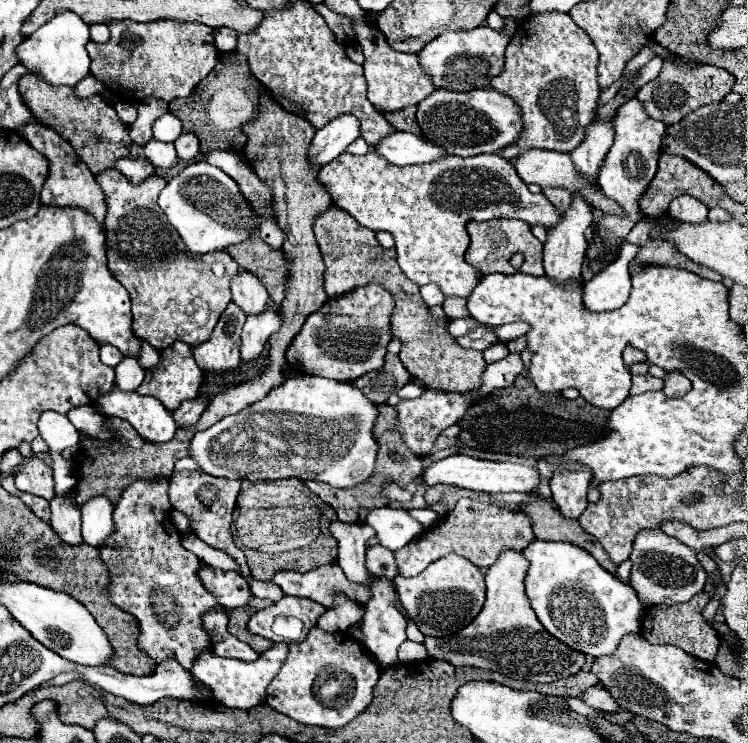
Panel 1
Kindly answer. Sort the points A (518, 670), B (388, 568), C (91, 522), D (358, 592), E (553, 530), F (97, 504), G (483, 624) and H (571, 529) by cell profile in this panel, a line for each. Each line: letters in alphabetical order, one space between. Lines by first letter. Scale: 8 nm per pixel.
A G
B
C F
D
E H

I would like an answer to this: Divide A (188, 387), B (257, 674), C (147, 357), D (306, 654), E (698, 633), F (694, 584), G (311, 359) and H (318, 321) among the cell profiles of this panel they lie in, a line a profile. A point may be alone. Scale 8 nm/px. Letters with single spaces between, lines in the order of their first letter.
A
B
C
D
E
F
G H

